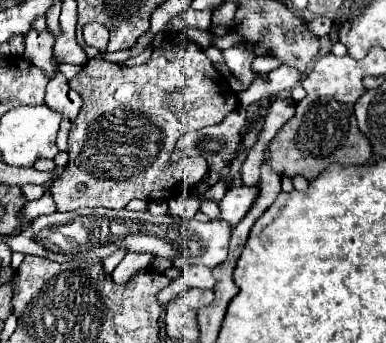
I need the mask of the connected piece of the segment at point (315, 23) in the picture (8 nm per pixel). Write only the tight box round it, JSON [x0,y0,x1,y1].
[308,16,332,36]

